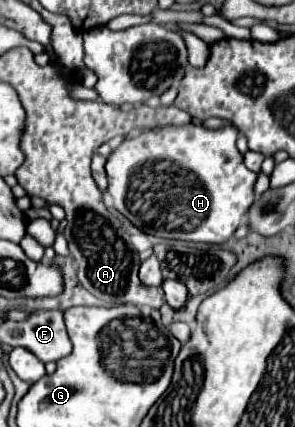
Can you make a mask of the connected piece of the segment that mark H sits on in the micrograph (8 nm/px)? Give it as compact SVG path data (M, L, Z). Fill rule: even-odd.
M165 125L165 127L157 127L157 129L149 129L139 133L133 139L125 139L107 159L107 179L109 179L109 195L113 197L113 207L123 213L135 227L139 227L141 231L149 233L149 235L157 235L163 239L183 239L183 241L199 241L199 243L225 243L231 239L231 235L235 233L235 229L239 227L243 215L247 213L249 205L253 203L253 183L257 179L257 175L253 171L249 171L243 163L243 155L237 151L235 147L235 139L237 139L237 129L233 125L225 125L219 129L205 129L201 125Z

